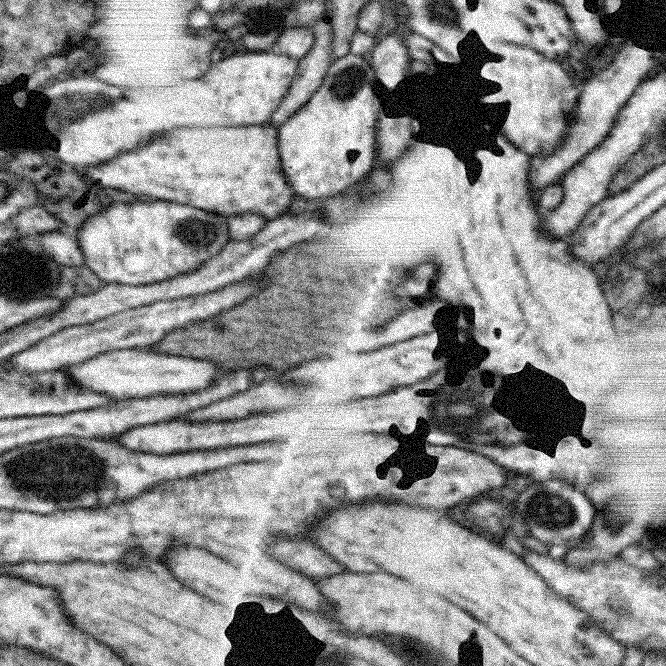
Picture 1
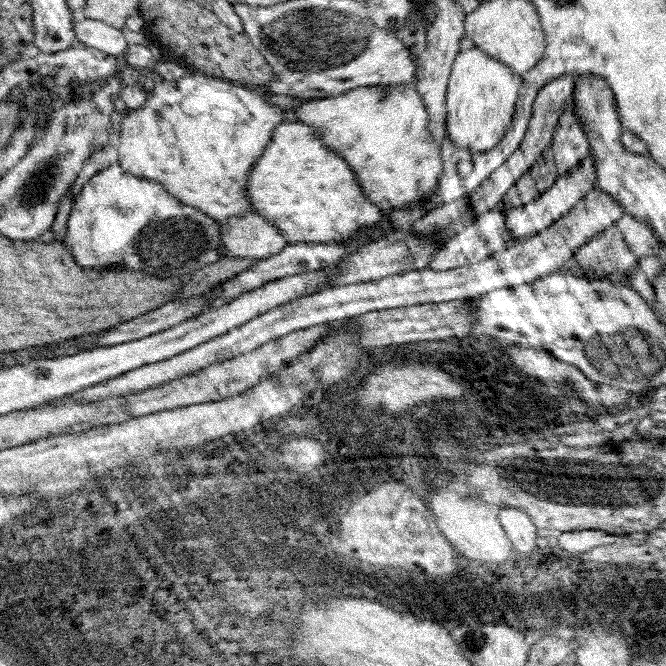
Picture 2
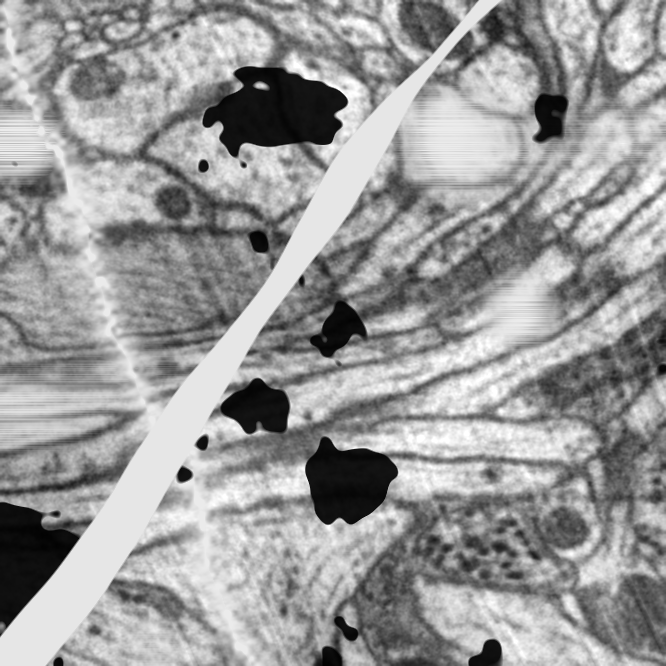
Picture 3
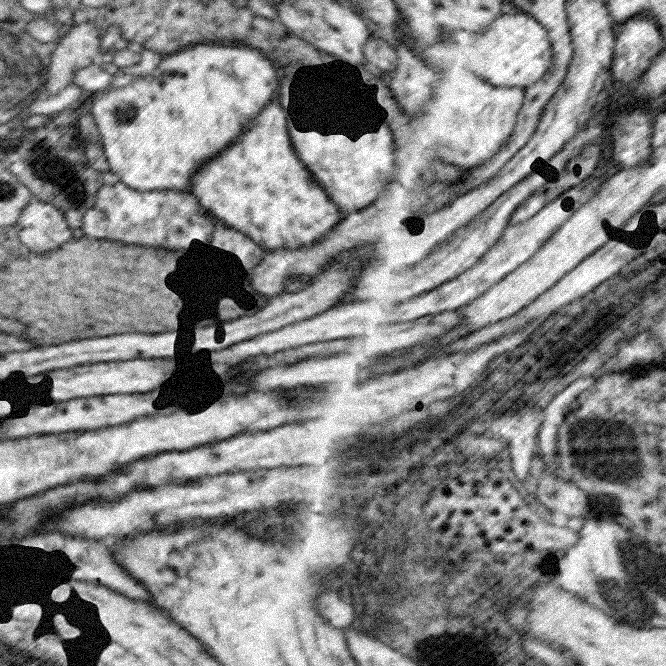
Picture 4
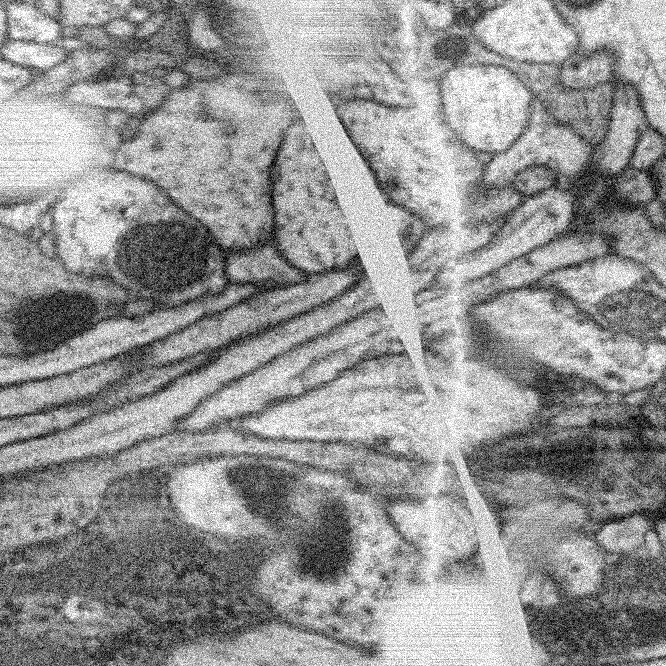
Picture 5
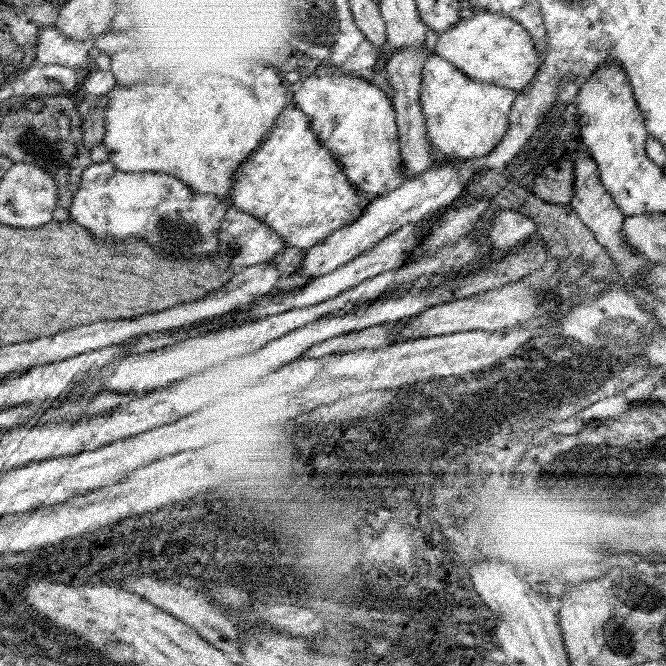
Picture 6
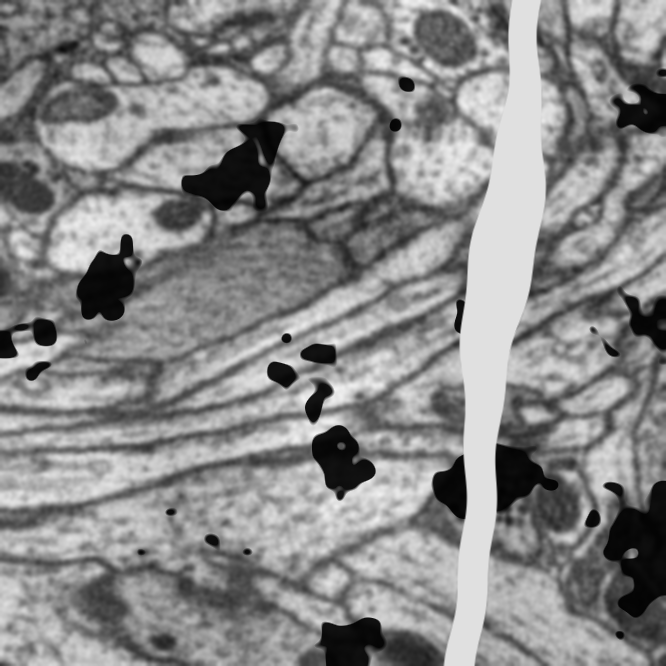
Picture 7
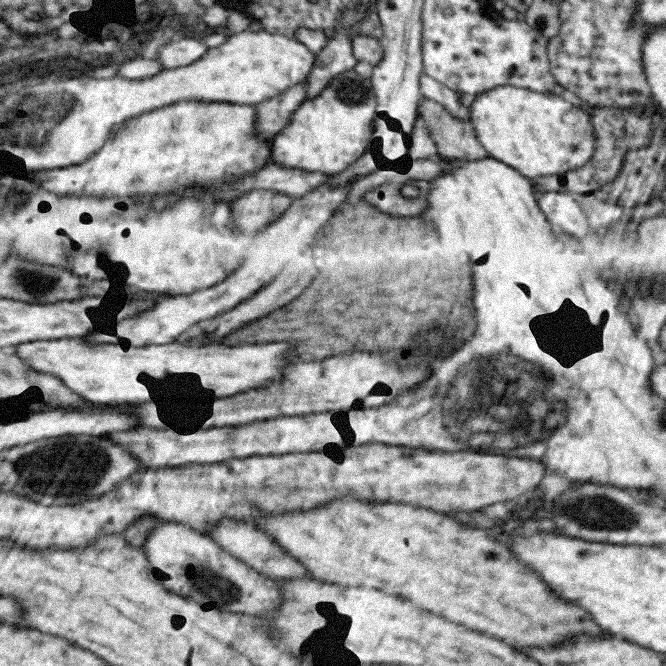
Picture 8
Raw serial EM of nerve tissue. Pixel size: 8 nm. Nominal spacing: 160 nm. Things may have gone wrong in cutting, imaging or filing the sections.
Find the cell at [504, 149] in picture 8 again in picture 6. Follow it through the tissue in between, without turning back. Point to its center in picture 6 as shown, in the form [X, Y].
[493, 49]

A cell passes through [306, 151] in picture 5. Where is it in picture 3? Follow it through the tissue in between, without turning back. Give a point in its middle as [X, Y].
[246, 151]

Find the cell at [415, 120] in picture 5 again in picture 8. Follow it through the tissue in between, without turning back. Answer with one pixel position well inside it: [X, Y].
[326, 135]

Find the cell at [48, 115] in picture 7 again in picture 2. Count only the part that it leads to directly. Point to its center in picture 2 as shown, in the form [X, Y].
[197, 138]

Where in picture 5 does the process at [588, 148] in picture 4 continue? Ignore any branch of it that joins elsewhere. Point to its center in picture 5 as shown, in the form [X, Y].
[535, 180]

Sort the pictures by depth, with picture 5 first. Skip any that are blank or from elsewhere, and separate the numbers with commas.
5, 2, 6, 4, 3, 7, 1, 8

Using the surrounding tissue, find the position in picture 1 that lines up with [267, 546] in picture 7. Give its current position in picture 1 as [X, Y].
[284, 545]

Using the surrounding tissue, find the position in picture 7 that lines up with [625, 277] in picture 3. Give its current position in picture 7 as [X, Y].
[634, 272]

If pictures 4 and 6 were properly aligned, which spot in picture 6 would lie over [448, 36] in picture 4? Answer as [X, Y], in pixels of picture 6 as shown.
[431, 21]

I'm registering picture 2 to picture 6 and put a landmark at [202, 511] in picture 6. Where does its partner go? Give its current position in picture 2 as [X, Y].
[213, 505]

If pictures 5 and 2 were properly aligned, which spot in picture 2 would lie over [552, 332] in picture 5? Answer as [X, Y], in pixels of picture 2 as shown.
[538, 367]

